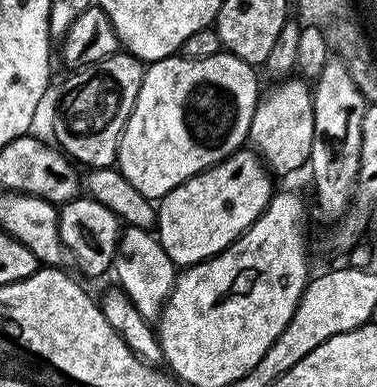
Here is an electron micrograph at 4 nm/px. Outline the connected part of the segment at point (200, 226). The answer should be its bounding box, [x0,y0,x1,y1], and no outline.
[156,148,272,267]

